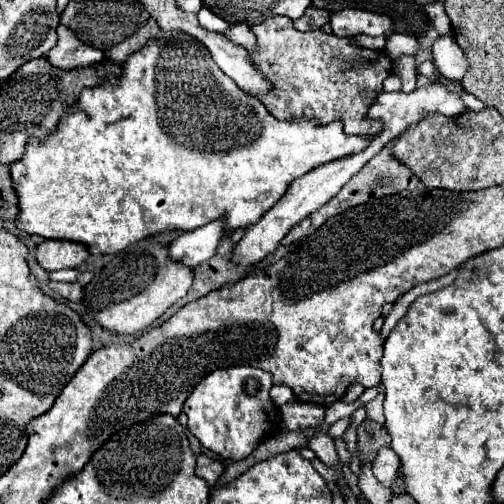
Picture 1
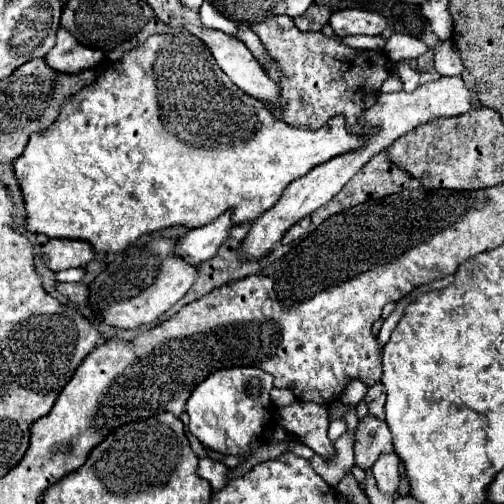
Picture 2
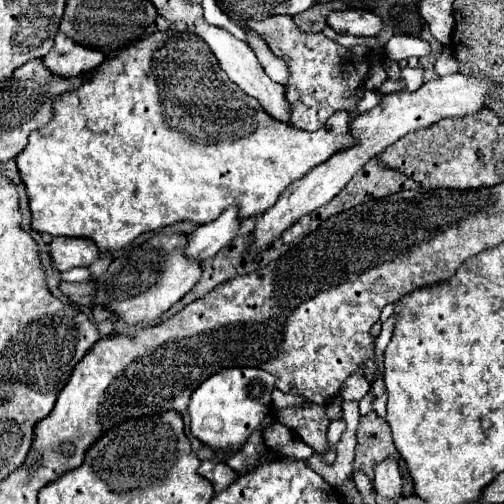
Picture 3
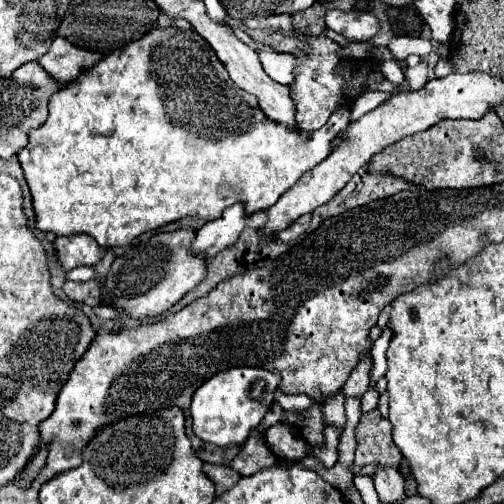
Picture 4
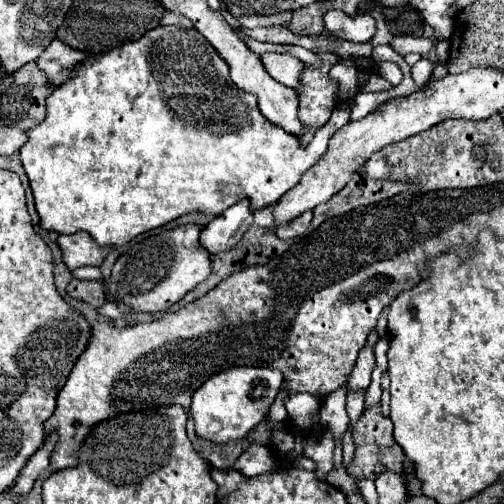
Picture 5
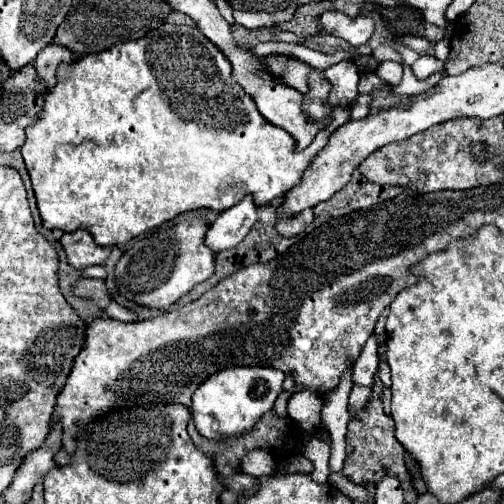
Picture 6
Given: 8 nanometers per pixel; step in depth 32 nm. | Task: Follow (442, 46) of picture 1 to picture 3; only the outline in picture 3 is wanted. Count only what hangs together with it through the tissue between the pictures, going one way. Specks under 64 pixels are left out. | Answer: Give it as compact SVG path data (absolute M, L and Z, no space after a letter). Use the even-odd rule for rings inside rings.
M446 48L444 52L438 54L438 60L436 60L434 68L436 68L438 76L448 76L448 74L456 74L458 72L458 62L452 58L450 48Z

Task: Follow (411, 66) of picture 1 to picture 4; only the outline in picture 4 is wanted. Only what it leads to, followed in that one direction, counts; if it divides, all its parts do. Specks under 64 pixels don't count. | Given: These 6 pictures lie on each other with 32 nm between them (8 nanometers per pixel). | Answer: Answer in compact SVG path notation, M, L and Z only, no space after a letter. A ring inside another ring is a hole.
M422 60L414 68L408 68L406 78L410 80L410 90L420 90L428 82L428 64Z

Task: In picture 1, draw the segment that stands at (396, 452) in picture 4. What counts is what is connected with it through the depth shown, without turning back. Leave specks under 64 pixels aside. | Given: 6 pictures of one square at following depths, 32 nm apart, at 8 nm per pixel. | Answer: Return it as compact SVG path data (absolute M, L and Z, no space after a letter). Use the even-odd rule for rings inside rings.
M364 420L356 432L358 432L356 450L360 464L372 464L380 448L390 448L390 436L384 424L372 424L372 420Z

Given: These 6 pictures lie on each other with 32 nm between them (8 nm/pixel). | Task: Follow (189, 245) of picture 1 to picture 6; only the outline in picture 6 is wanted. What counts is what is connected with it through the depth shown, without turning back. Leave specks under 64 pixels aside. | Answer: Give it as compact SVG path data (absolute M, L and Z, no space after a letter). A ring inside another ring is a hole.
M246 196L236 206L224 210L210 226L206 242L214 252L228 250L240 244L252 226L258 222L258 206L252 196Z

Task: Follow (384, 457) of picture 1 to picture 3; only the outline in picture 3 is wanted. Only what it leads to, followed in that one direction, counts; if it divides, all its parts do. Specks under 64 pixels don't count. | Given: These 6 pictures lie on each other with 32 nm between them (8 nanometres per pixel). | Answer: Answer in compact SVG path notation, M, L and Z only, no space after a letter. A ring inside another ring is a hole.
M380 462L374 470L374 488L386 500L396 500L402 496L402 476L396 462Z

